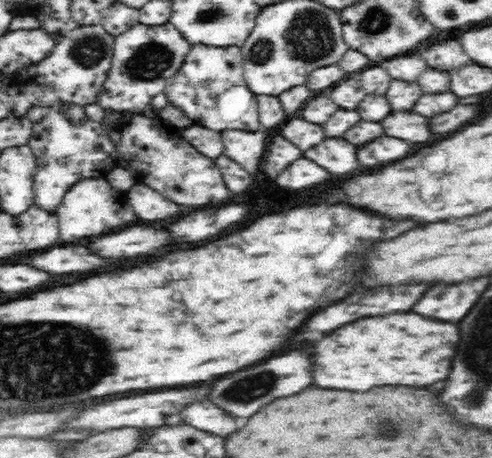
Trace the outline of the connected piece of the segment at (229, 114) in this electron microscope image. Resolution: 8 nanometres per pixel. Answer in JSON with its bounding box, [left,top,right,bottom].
[164,44,264,130]

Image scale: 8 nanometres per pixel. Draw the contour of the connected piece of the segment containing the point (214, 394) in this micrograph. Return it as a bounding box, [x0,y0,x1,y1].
[208,354,310,418]

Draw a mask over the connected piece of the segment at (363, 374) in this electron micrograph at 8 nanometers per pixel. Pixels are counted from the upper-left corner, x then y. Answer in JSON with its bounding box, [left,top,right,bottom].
[312,314,458,392]

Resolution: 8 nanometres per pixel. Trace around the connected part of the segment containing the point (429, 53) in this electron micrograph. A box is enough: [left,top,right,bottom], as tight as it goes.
[422,40,472,72]

